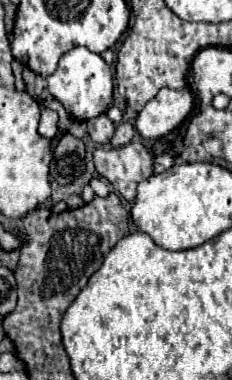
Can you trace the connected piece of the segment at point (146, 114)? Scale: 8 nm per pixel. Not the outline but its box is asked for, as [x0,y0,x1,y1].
[136,88,192,138]

